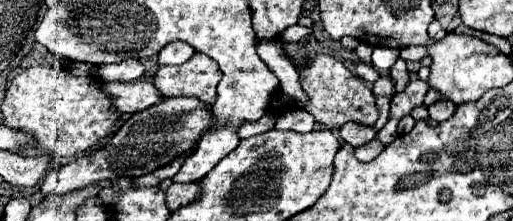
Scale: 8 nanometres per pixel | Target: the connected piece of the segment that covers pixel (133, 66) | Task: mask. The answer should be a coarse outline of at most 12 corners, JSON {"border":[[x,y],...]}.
{"border":[[141,60],[99,66],[105,82],[135,82],[145,72]]}

